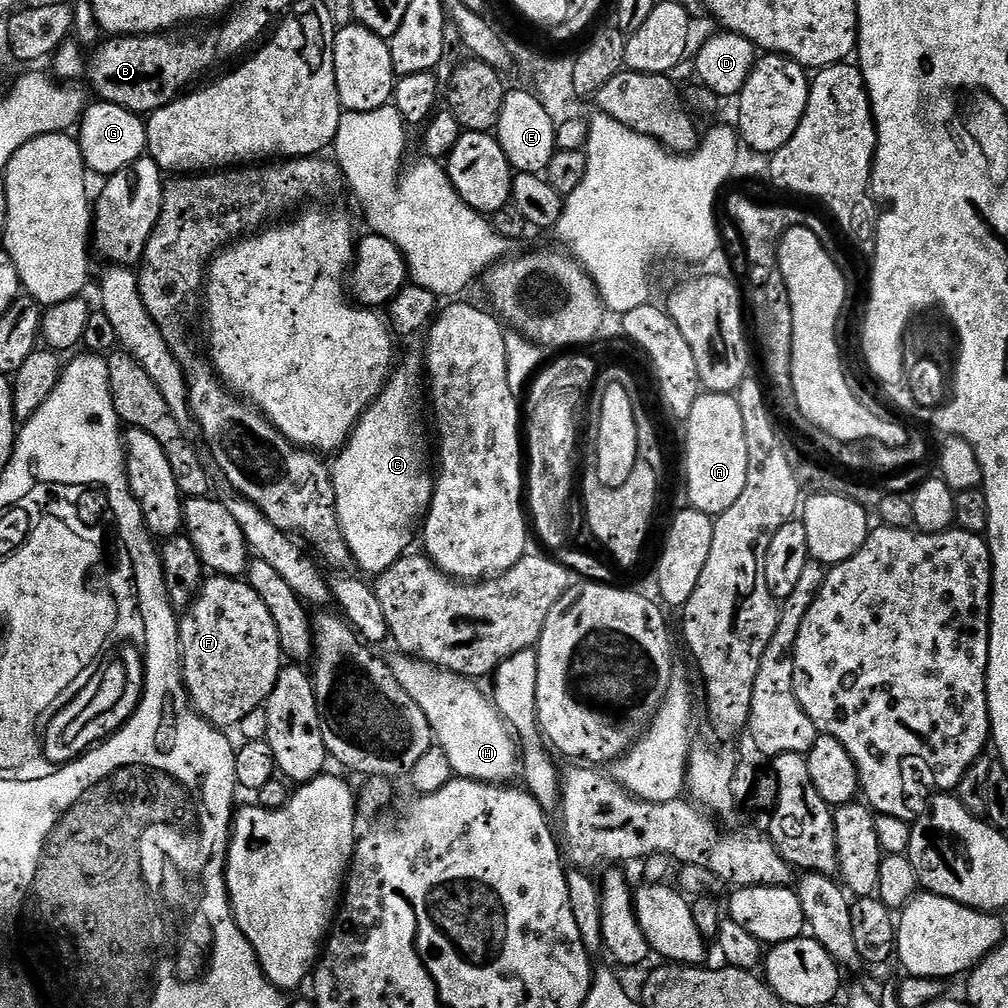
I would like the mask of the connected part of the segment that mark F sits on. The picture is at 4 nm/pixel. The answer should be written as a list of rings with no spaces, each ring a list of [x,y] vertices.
[[[219,574],[205,579],[188,611],[180,616],[180,661],[188,699],[193,708],[215,728],[235,729],[246,714],[267,704],[268,695],[274,690],[282,667],[280,639],[274,618],[270,618],[270,610],[266,610],[266,602],[262,602],[247,579]]]

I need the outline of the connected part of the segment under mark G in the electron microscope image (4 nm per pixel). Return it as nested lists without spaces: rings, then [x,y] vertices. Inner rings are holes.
[[[92,102],[80,117],[78,139],[85,169],[109,177],[131,169],[133,162],[145,155],[148,147],[148,129],[145,121],[137,113],[117,104]]]

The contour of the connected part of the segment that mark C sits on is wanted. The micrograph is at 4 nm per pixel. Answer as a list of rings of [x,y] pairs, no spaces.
[[[417,355],[388,377],[376,401],[360,415],[348,443],[339,449],[337,460],[331,461],[338,526],[361,573],[379,574],[394,566],[411,549],[412,535],[417,535],[428,514],[434,472],[428,469],[428,440],[420,425],[423,400],[425,403],[426,380]]]

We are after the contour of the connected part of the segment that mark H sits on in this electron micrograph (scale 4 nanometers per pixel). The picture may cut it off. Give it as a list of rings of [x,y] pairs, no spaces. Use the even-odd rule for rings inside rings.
[[[399,650],[391,651],[383,655],[383,660],[402,690],[420,706],[425,714],[431,726],[433,739],[437,747],[440,747],[449,759],[453,775],[465,780],[482,781],[486,784],[509,783],[511,781],[509,779],[518,772],[518,746],[507,724],[485,691],[483,694],[475,685],[477,683],[469,677],[460,676],[456,672],[446,671],[424,661],[415,661],[411,656]]]

